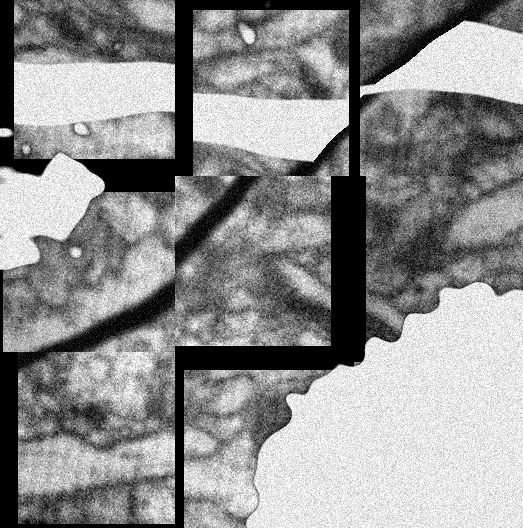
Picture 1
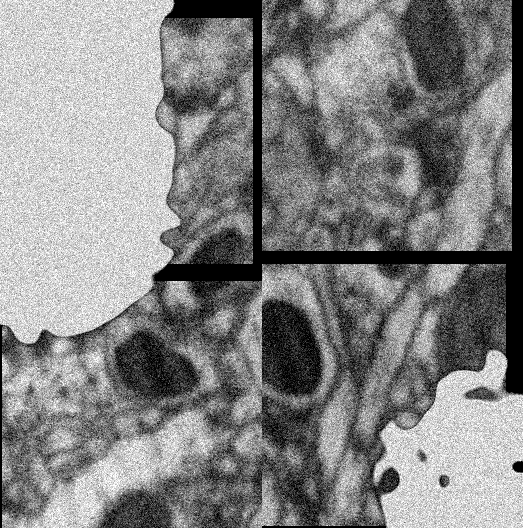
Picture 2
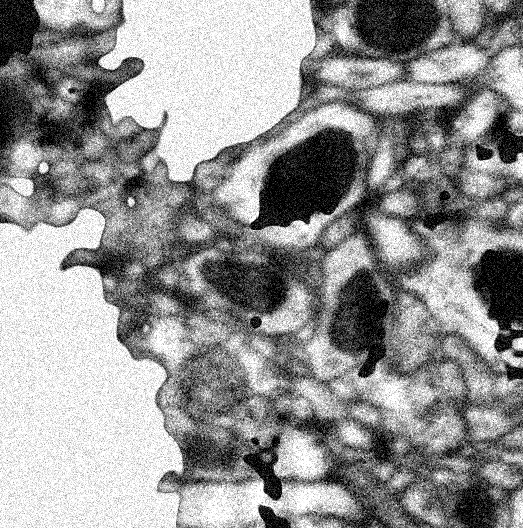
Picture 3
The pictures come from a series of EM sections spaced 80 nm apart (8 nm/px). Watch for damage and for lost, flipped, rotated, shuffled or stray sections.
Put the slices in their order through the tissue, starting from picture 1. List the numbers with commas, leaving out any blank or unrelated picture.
1, 2, 3

